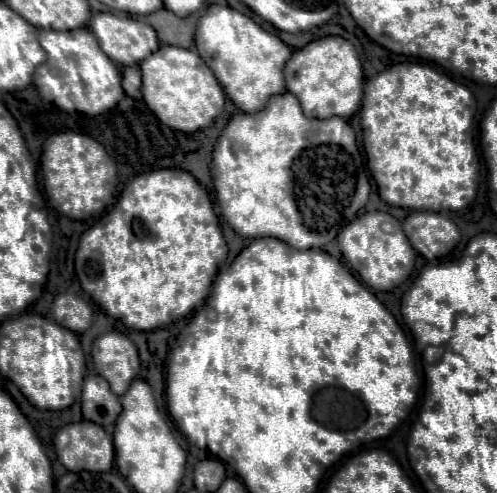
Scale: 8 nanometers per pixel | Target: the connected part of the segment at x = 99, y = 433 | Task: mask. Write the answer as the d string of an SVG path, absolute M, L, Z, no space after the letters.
M69 423L57 434L56 453L62 465L71 472L102 473L113 467L113 443L103 427L95 423Z

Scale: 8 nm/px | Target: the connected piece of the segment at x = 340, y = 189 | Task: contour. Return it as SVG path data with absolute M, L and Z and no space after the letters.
M291 93L271 97L267 107L255 115L237 113L231 117L213 151L211 175L221 215L239 237L275 237L295 249L325 247L369 199L369 179L349 123L339 117L327 121L305 117Z

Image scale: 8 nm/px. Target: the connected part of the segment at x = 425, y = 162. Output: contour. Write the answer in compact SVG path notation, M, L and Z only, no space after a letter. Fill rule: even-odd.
M397 63L367 80L361 105L361 127L367 167L377 183L379 197L393 207L417 211L459 211L467 207L475 199L479 171L471 137L473 115L475 101L471 91L428 64Z

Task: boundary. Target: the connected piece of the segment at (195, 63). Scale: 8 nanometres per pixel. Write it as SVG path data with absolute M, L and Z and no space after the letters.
M161 45L159 51L139 63L139 69L143 77L143 101L163 125L175 131L195 133L199 129L211 127L221 115L225 105L225 93L219 87L213 71L203 63L203 59L199 59L197 51Z

